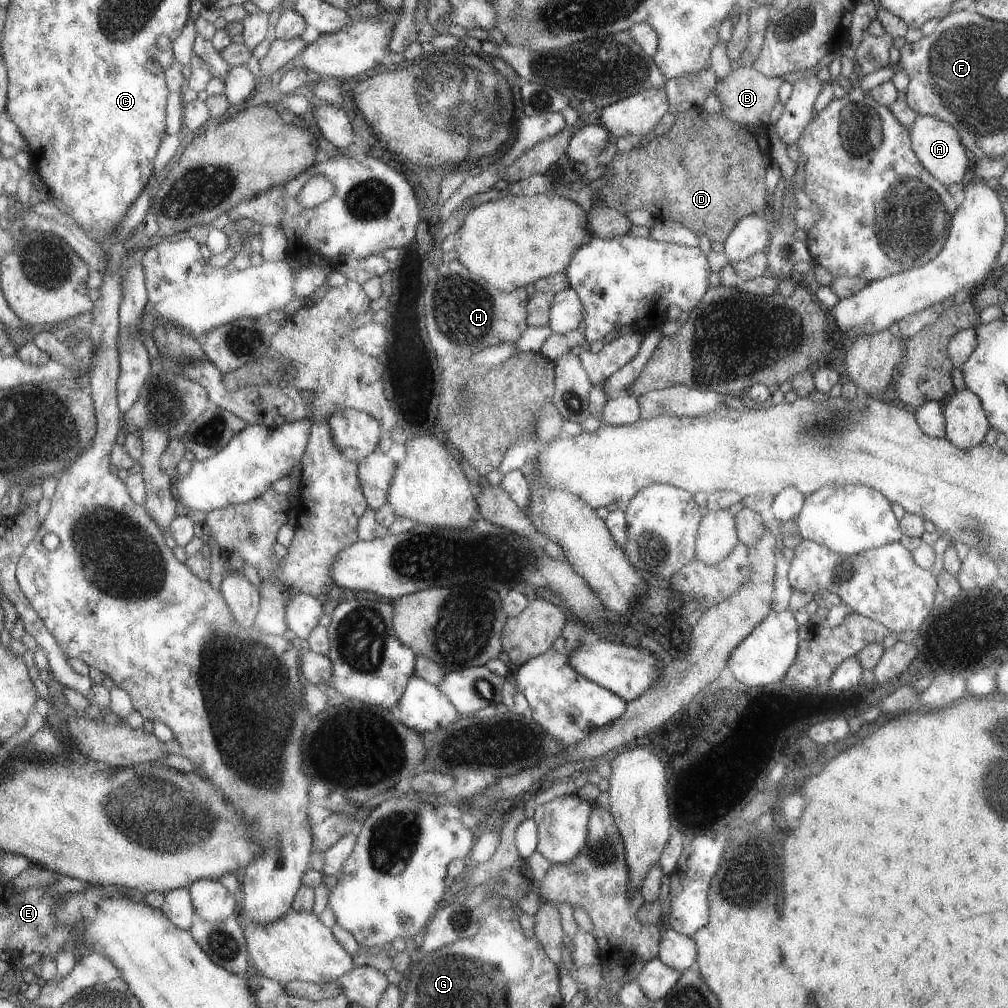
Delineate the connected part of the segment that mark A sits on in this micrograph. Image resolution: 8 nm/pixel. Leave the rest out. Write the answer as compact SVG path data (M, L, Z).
M917 115L908 130L911 148L917 156L917 160L937 182L941 182L947 187L949 184L961 184L966 180L970 173L972 159L966 153L959 135L954 132L954 128L950 124L934 116Z

